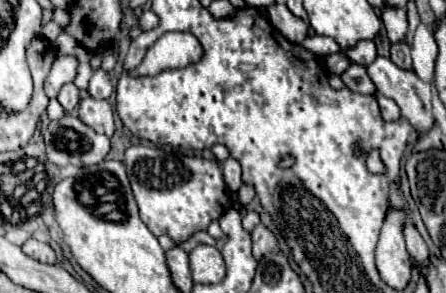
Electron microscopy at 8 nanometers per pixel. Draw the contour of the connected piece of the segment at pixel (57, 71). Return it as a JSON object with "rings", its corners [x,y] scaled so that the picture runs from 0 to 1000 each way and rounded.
{"rings":[[[128,188],[123,215],[114,229],[114,249],[110,249],[105,276],[101,276],[101,317],[105,317],[110,338],[123,338],[141,290],[168,276],[173,229],[177,229],[173,195],[164,195],[164,188]]]}

